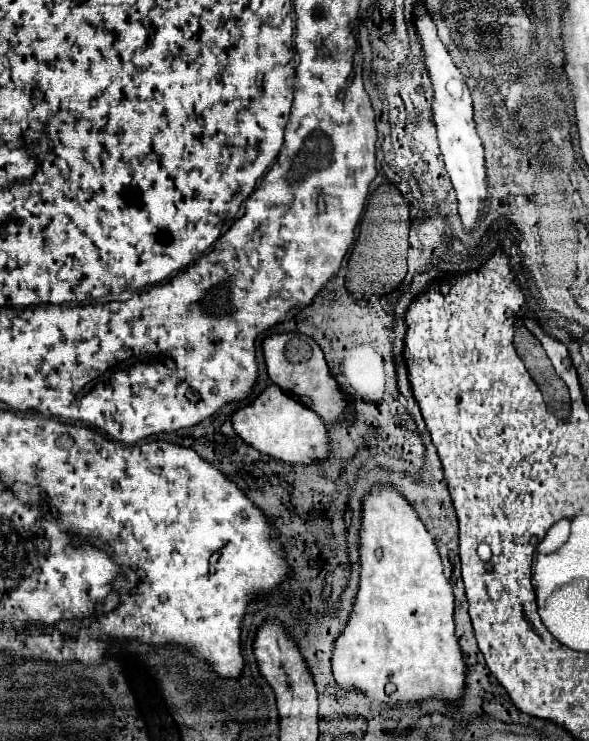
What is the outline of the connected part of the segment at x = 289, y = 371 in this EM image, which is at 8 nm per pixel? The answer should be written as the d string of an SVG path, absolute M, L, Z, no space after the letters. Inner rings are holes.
M281 332L281 334L271 334L263 340L263 358L265 358L265 366L267 366L267 374L271 378L271 382L275 382L283 392L295 394L295 398L305 404L307 408L313 408L325 422L345 422L345 420L353 420L353 416L347 410L347 402L345 396L341 394L337 382L333 380L333 376L329 374L327 362L323 358L323 352L319 348L319 344L305 336L305 334L297 334L297 332ZM299 336L299 362L291 362L285 354L285 346L289 340Z

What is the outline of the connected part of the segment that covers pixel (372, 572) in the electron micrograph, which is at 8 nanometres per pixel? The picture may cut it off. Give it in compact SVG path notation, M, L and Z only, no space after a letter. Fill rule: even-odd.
M375 484L361 502L361 526L359 526L359 586L357 586L357 594L355 594L355 602L353 602L353 610L349 614L347 624L343 626L343 630L339 632L339 636L335 638L333 644L333 656L331 656L331 666L333 666L333 676L337 680L339 686L343 686L345 690L349 688L357 688L363 690L367 696L371 696L373 700L385 702L389 706L401 704L401 702L421 702L427 700L431 696L439 696L445 700L457 700L463 694L463 684L465 684L465 664L461 658L461 650L457 644L457 636L455 636L455 624L453 624L453 588L447 582L447 578L443 576L443 566L439 560L439 552L433 544L431 534L427 532L425 524L419 520L415 508L409 504L409 500L403 496L401 490L393 488L391 484ZM387 684L391 684L391 696L387 694Z

